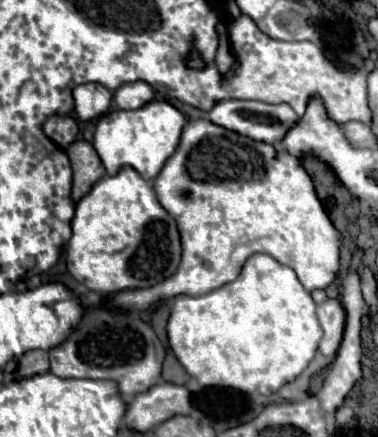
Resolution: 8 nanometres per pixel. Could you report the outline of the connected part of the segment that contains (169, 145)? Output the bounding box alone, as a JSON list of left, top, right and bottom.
[93,82,187,180]

